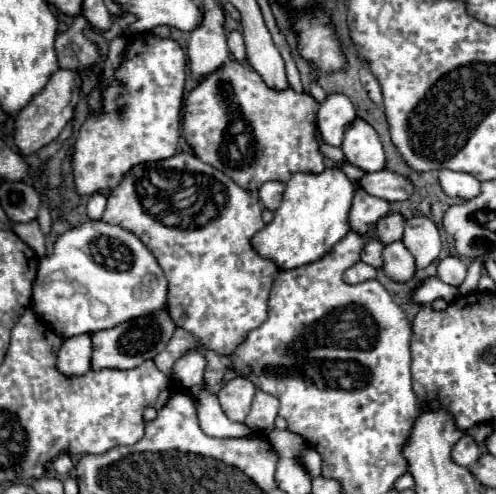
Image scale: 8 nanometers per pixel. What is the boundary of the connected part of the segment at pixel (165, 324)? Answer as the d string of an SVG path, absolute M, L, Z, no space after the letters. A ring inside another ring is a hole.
M156 310L146 316L126 320L104 332L96 332L96 334L92 334L92 344L94 344L92 368L96 368L96 370L100 370L100 368L120 368L120 370L136 368L144 360L152 360L156 354L160 354L166 348L168 340L172 338L174 330L176 330L176 324L170 318L170 314L166 310Z

